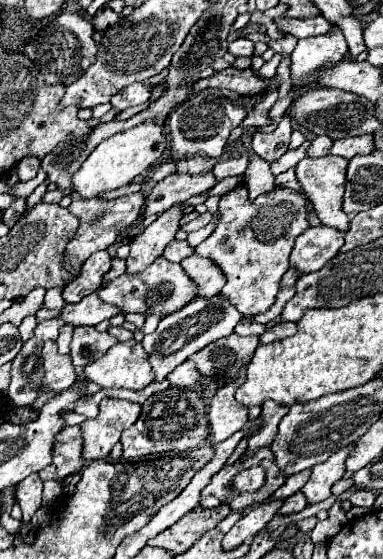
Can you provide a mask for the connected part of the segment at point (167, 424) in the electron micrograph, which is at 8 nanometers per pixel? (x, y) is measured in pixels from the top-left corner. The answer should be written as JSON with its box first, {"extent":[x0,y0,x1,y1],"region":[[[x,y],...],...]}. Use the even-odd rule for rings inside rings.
{"extent":[120,386,208,462],"region":[[[170,386],[168,390],[150,396],[142,404],[140,418],[128,430],[122,432],[120,442],[124,446],[124,460],[136,462],[144,456],[156,456],[166,452],[176,452],[176,454],[188,452],[204,444],[206,436],[208,436],[208,418],[200,396],[194,390],[180,390]]]}

